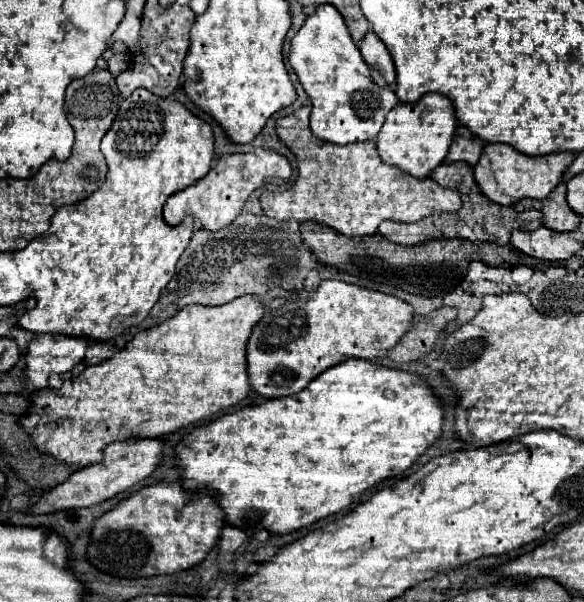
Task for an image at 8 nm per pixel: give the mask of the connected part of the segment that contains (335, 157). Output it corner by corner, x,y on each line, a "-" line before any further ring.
311,106
277,120
279,138
297,156
299,176
285,192
265,192
263,210
277,220
315,220
345,236
375,234
383,220
417,222
433,212
457,212
461,194
455,188
441,188
433,178
415,178
399,166
385,164
373,140
337,146
317,140
309,128

